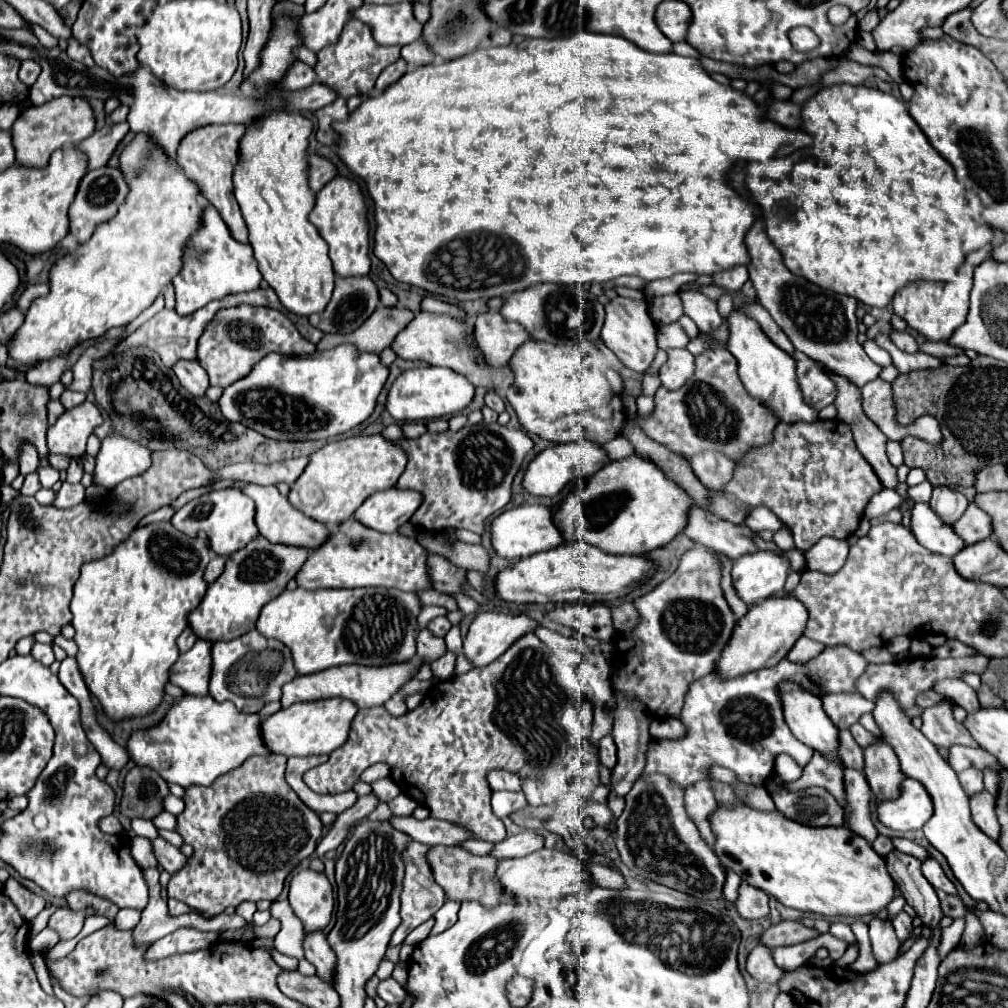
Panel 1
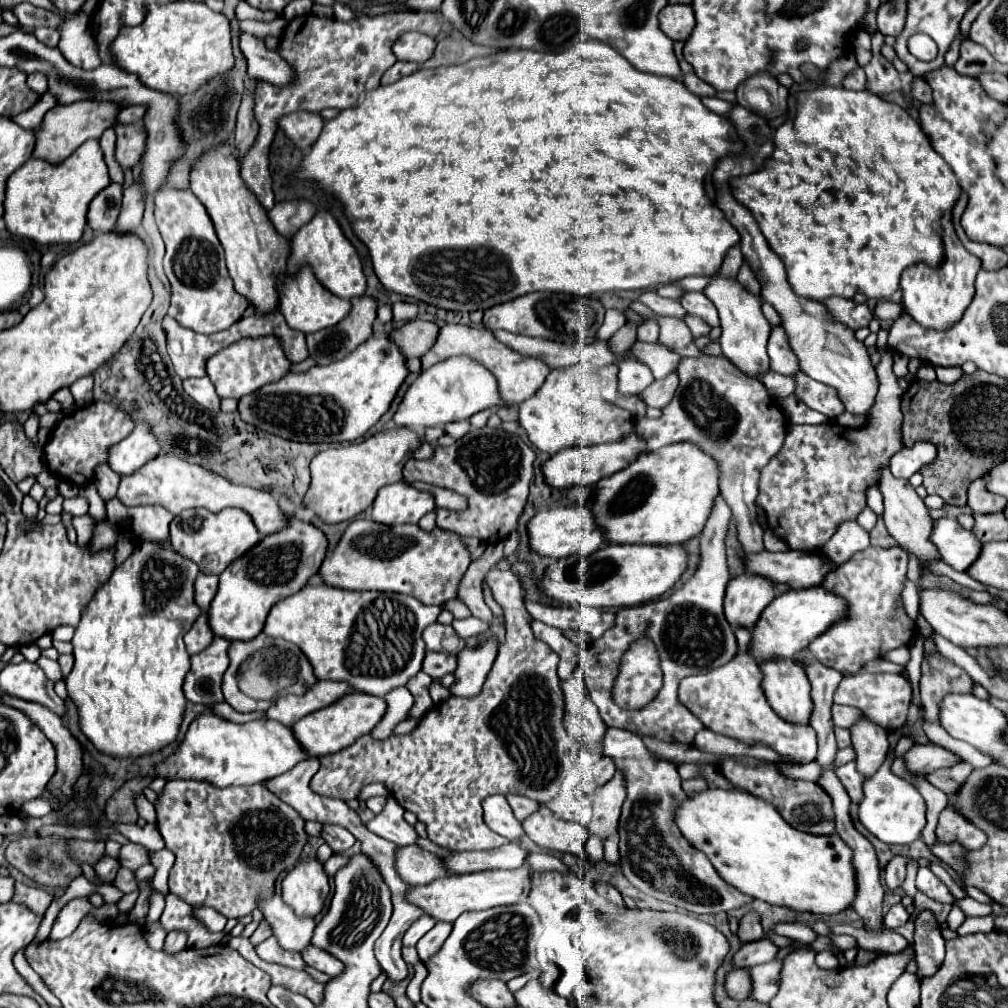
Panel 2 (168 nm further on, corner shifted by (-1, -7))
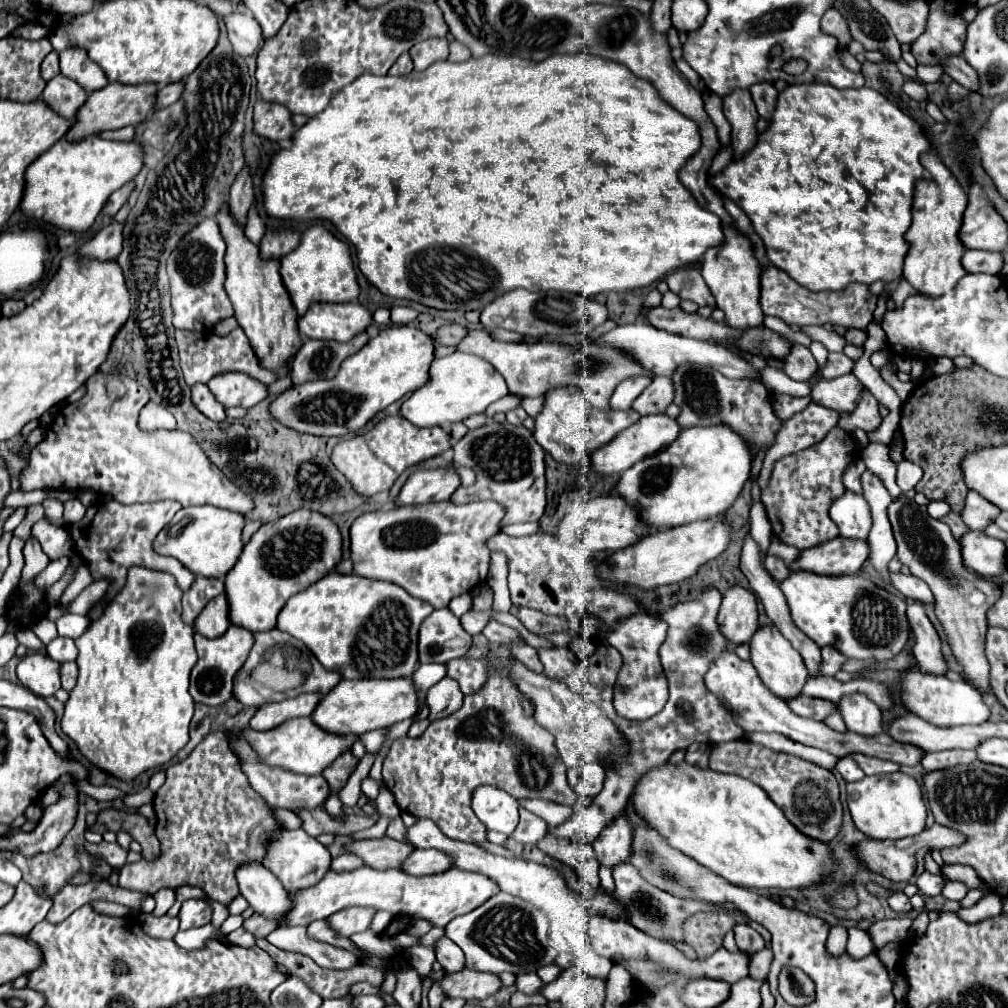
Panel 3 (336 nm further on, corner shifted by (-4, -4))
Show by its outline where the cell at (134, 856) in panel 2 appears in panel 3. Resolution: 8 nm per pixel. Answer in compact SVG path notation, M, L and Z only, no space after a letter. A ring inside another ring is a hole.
M87 842L85 848L87 848L89 854L97 854L97 856L105 858L113 868L121 868L121 866L125 864L125 860L127 860L127 854L129 854L129 852L127 852L125 848L121 848L117 842L113 842L113 844L109 844L109 842L101 842L99 846Z

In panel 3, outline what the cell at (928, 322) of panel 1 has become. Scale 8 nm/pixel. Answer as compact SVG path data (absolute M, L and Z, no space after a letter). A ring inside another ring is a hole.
M935 148L923 156L923 166L931 172L933 180L917 182L915 202L913 202L913 224L907 230L907 240L911 244L909 254L905 256L903 276L907 282L923 296L939 298L943 292L953 290L957 282L967 274L961 264L963 242L959 240L959 230L963 224L963 212L967 208L967 194L955 180L955 176L939 162Z

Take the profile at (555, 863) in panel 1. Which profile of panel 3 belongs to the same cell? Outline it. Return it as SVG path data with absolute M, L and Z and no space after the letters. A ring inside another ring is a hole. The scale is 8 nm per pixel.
M361 866L351 872L329 872L317 886L289 894L293 906L289 910L289 926L311 924L313 920L323 920L337 910L349 906L373 906L377 910L387 910L395 914L419 916L431 920L435 926L445 928L455 916L467 914L495 896L499 886L485 878L485 874L465 872L465 870L447 870L431 876L411 876L401 870L375 870L371 866Z

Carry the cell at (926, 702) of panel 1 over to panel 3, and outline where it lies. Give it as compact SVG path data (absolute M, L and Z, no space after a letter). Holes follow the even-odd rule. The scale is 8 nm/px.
M893 772L893 774L879 774L879 776L865 776L859 782L849 782L847 784L847 804L851 818L855 826L869 838L873 840L899 840L905 836L915 836L925 830L925 820L927 820L927 806L923 802L923 790L921 784L911 778L909 774L903 772Z

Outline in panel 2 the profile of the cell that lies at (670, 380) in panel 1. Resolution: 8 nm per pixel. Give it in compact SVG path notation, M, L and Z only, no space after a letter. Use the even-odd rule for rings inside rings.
M670 373L668 377L664 377L664 381L654 381L648 389L644 389L638 397L648 405L648 407L656 407L656 409L664 409L676 391L678 385L678 375Z

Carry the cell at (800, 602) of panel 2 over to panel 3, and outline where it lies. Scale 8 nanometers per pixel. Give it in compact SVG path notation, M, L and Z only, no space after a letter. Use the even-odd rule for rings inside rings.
M791 572L789 578L783 580L779 586L787 598L795 626L819 646L833 644L849 658L877 658L881 662L893 658L907 646L907 602L901 596L891 594L889 590L873 584L861 574L819 576L811 572Z

